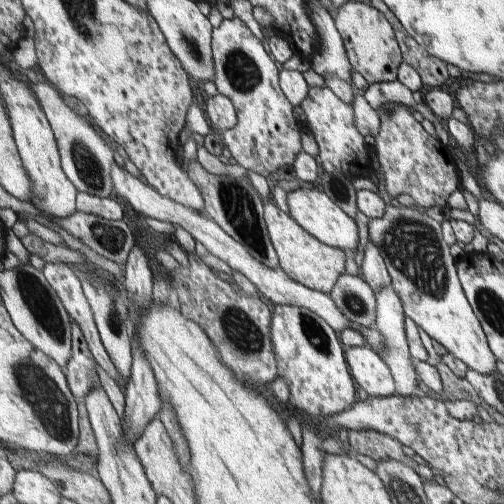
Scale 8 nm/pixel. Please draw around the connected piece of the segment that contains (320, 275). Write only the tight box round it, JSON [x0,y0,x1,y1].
[263,202,346,294]

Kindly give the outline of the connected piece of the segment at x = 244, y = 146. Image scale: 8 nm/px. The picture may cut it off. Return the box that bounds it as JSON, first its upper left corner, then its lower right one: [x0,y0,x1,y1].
[212,14,303,182]

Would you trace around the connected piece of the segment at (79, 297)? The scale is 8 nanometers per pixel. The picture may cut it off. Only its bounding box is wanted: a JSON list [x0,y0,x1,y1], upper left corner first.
[42,263,124,390]

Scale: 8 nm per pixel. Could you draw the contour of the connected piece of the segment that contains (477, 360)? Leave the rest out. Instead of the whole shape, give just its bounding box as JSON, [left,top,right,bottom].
[368,200,497,375]

